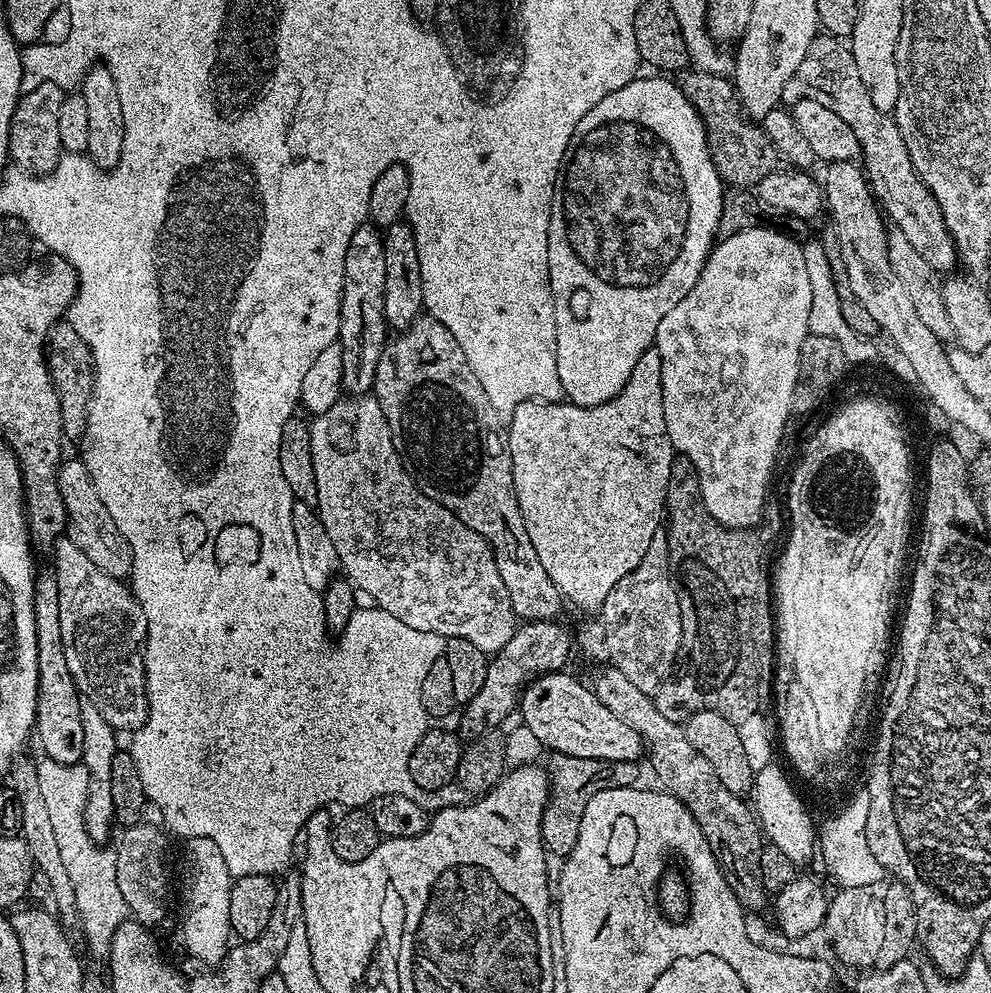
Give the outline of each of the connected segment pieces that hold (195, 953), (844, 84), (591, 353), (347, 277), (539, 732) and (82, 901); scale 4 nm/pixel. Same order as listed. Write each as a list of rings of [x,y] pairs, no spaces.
[[[187,839],[182,854],[182,882],[186,890],[186,914],[180,928],[182,942],[194,958],[208,964],[219,965],[230,947],[230,890],[233,877],[229,874],[222,850],[213,839]]]
[[[831,34],[817,35],[806,58],[802,58],[802,66],[798,66],[798,70],[794,70],[786,82],[784,100],[789,105],[797,104],[800,100],[820,102],[826,106],[826,110],[834,110],[834,114],[838,114],[838,118],[842,118],[842,122],[854,130],[854,138],[858,138],[860,143],[863,167],[867,175],[874,178],[874,195],[883,215],[895,228],[902,230],[902,234],[906,234],[914,250],[918,250],[922,259],[929,266],[934,266],[936,272],[951,273],[955,269],[952,267],[958,260],[958,253],[942,210],[932,191],[914,170],[902,130],[898,130],[895,119],[889,113],[878,110],[870,94],[866,94],[866,86],[862,86],[862,78],[858,75],[858,66],[854,66],[851,47]]]
[[[660,74],[641,75],[631,80],[622,90],[614,90],[614,94],[606,94],[578,126],[574,126],[574,134],[566,146],[564,163],[560,166],[560,174],[556,182],[556,193],[552,199],[552,213],[548,227],[548,269],[550,270],[550,290],[554,298],[554,318],[556,319],[556,365],[558,378],[562,382],[564,396],[571,403],[589,408],[605,404],[614,399],[626,382],[630,382],[630,374],[634,374],[634,366],[638,366],[638,358],[653,347],[658,322],[694,290],[694,282],[698,282],[698,274],[702,274],[704,263],[713,247],[714,239],[720,227],[722,202],[726,185],[721,180],[716,165],[712,163],[712,151],[708,149],[708,135],[704,132],[702,118],[694,110],[694,106],[682,94],[679,83],[675,79],[665,78]]]
[[[361,222],[358,230],[350,234],[350,246],[346,246],[346,270],[342,278],[342,294],[340,295],[338,343],[342,354],[342,388],[345,393],[368,394],[372,392],[374,374],[378,370],[382,350],[390,336],[390,329],[384,320],[385,290],[384,237],[379,227],[368,222]]]
[[[568,670],[540,676],[520,695],[518,716],[524,719],[528,732],[552,752],[570,754],[576,758],[602,758],[610,762],[639,761],[645,751],[644,741],[634,726],[626,726],[618,714],[606,710],[602,702]]]
[[[88,834],[84,835],[84,860],[62,860],[74,886],[74,902],[80,919],[79,929],[83,943],[88,943],[88,952],[92,956],[107,957],[111,950],[111,939],[118,926],[129,919],[126,898],[118,890],[118,870],[116,853],[111,847],[95,844]]]

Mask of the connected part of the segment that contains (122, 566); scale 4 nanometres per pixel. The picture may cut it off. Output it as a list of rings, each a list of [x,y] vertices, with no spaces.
[[[65,459],[61,463],[60,475],[56,477],[56,481],[58,490],[62,490],[62,502],[68,511],[67,539],[72,540],[74,546],[78,546],[78,550],[82,550],[82,554],[86,554],[86,558],[90,558],[90,562],[94,562],[94,566],[98,566],[98,570],[102,570],[102,574],[113,576],[115,580],[131,577],[130,546],[125,542],[124,535],[118,530],[118,526],[114,526],[114,518],[110,518],[110,510],[106,510],[106,502],[102,502],[102,498],[98,498],[98,490],[94,487],[94,478],[90,478],[90,470],[86,470],[83,459]]]

